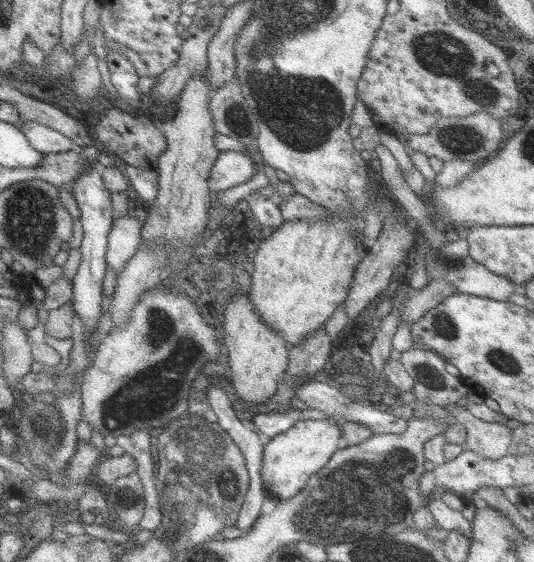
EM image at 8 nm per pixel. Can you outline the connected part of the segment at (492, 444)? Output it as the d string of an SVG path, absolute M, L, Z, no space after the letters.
M447 404L444 408L453 414L454 422L465 428L466 436L462 442L465 448L486 460L498 460L507 454L511 441L511 424L478 420L455 404Z

